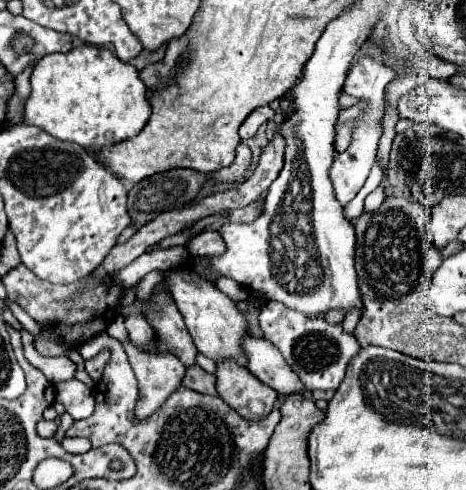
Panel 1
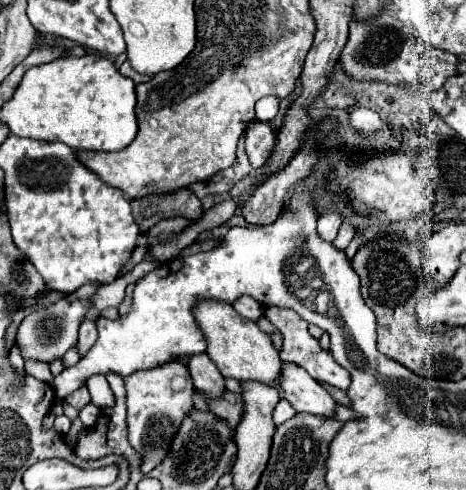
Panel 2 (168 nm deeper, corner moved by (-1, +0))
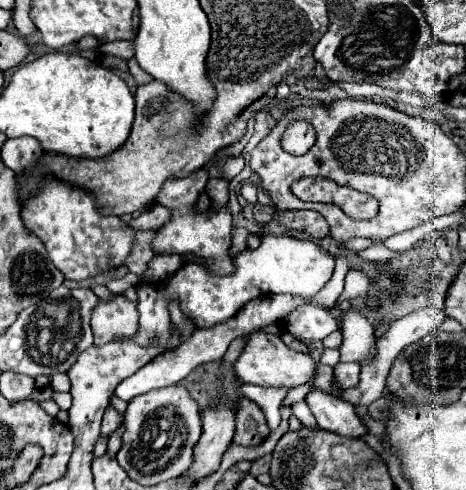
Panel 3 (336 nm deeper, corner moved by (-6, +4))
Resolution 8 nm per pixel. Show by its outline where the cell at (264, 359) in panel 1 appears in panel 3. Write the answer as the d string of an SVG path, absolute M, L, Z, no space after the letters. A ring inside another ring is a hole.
M310 390L306 394L306 404L312 410L318 426L330 432L340 432L344 436L362 438L368 430L360 422L354 406L330 392Z

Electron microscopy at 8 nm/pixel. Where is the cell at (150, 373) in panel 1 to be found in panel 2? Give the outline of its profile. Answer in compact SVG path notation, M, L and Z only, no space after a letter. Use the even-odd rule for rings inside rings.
M167 362L163 366L135 372L125 378L127 392L127 428L129 444L141 458L141 474L149 474L153 468L163 464L167 448L171 448L171 436L179 430L183 416L193 406L193 382L181 362Z

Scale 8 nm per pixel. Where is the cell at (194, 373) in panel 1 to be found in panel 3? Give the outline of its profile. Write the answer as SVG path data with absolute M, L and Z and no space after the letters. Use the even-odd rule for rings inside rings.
M240 398L236 410L236 434L232 442L240 446L258 446L268 434L270 430L262 408L248 398Z

